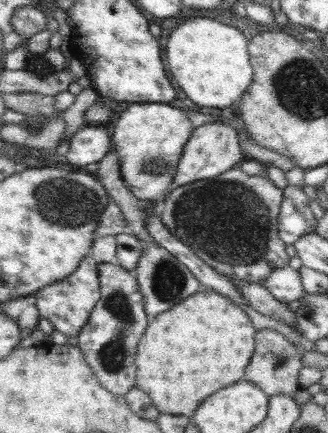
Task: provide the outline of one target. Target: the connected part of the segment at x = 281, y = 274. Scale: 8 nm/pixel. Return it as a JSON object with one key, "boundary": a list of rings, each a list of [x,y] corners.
{"boundary":[[[289,265],[272,271],[262,284],[274,299],[284,305],[300,300],[305,292],[298,270]]]}

